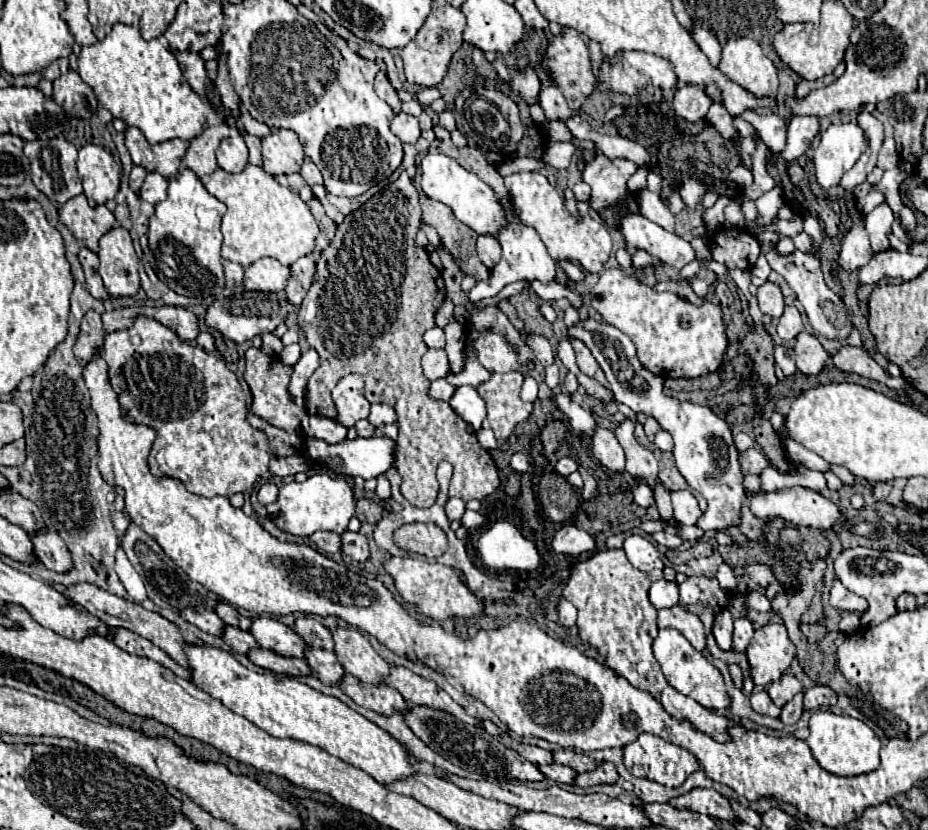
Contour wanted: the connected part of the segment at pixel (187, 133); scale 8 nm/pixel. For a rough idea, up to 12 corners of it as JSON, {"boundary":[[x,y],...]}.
{"boundary":[[116,23],[78,75],[152,145],[196,139],[212,105],[166,45]]}

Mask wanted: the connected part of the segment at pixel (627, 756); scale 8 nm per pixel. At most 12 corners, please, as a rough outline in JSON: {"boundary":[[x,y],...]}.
{"boundary":[[642,733],[624,747],[634,777],[680,787],[700,769],[688,749]]}

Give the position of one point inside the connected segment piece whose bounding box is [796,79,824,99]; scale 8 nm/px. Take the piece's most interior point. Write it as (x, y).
(804, 87)

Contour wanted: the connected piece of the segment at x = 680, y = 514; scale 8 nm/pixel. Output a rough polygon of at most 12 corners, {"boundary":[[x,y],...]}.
{"boundary":[[674,491],[674,519],[696,525],[702,517],[690,491]]}

